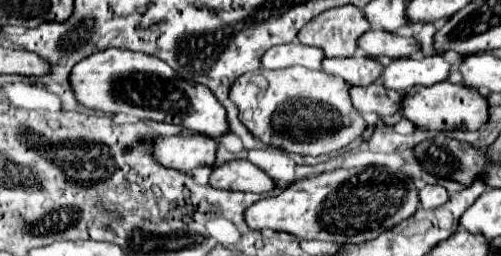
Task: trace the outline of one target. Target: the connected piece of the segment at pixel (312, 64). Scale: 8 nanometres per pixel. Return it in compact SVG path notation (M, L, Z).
M292 42L292 44L270 48L264 54L262 66L270 68L270 70L280 70L280 68L290 68L290 66L304 66L310 70L322 70L322 60L324 60L324 52L320 52L320 48Z

